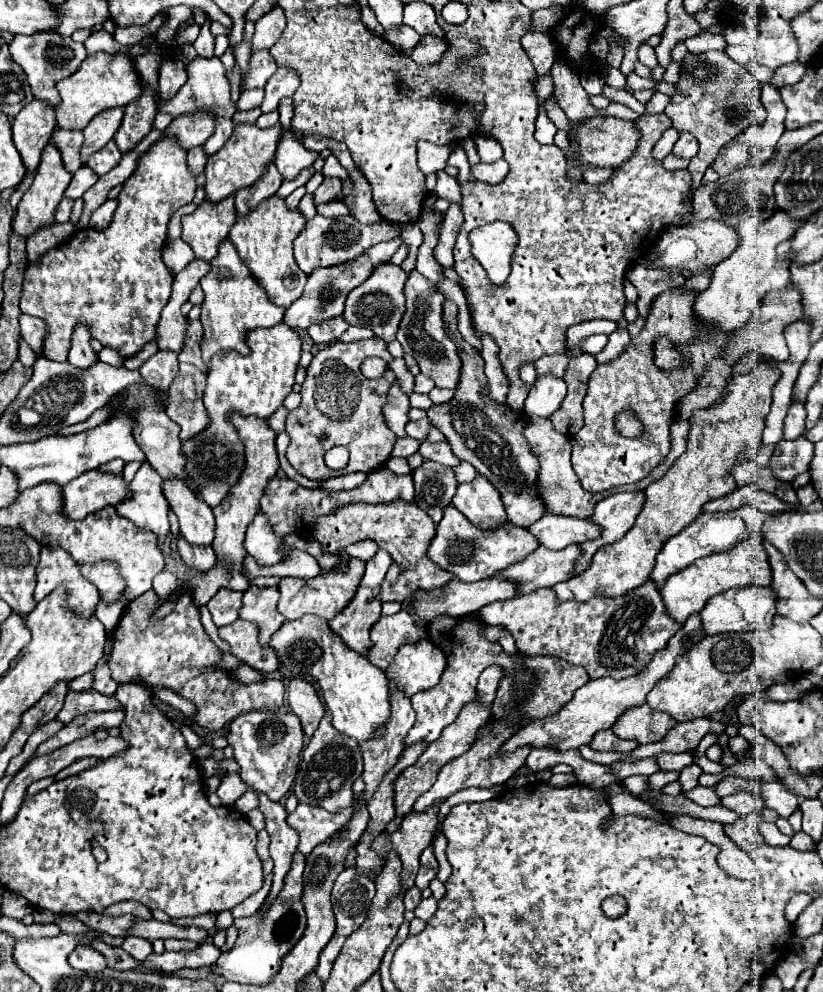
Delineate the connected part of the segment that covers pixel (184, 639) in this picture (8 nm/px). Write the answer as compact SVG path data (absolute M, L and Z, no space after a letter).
M148 590L144 596L132 600L128 604L128 608L124 608L124 616L120 618L116 630L114 630L114 642L112 642L112 650L110 650L110 658L108 658L108 666L112 670L112 678L118 684L124 682L138 682L144 684L148 688L152 686L164 686L174 690L176 694L180 694L182 698L190 700L198 712L196 712L196 724L216 732L222 730L226 724L230 724L236 716L244 714L244 712L252 712L252 710L278 710L284 704L284 684L276 678L266 678L264 682L258 684L242 684L236 678L230 676L230 672L224 670L216 670L214 664L220 660L220 650L214 646L214 642L210 640L210 636L204 632L204 626L200 622L200 610L198 606L192 602L192 598L188 594L180 594L174 600L174 608L168 616L160 618L160 620L152 620L152 616L156 614L158 606L162 604L162 600L156 596L154 590Z

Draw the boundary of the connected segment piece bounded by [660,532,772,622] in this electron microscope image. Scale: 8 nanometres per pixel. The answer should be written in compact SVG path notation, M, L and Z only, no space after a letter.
M754 532L752 536L736 544L732 550L700 558L696 560L696 564L684 568L682 572L672 574L662 586L660 594L668 614L676 622L684 622L690 614L700 612L704 604L720 592L726 592L730 588L742 588L742 586L770 586L770 582L772 582L772 572L768 564L768 554L764 550L764 534Z

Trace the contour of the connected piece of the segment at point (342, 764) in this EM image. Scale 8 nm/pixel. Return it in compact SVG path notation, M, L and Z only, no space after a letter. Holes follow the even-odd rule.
M324 716L318 730L314 732L312 740L302 752L300 768L294 780L294 794L298 800L320 806L328 812L336 812L340 808L352 806L352 784L362 772L362 752L356 740L336 732L330 718ZM334 782L334 784L330 784Z

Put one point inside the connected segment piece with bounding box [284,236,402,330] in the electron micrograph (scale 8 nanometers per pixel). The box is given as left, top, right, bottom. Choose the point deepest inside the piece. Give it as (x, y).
(327, 288)

